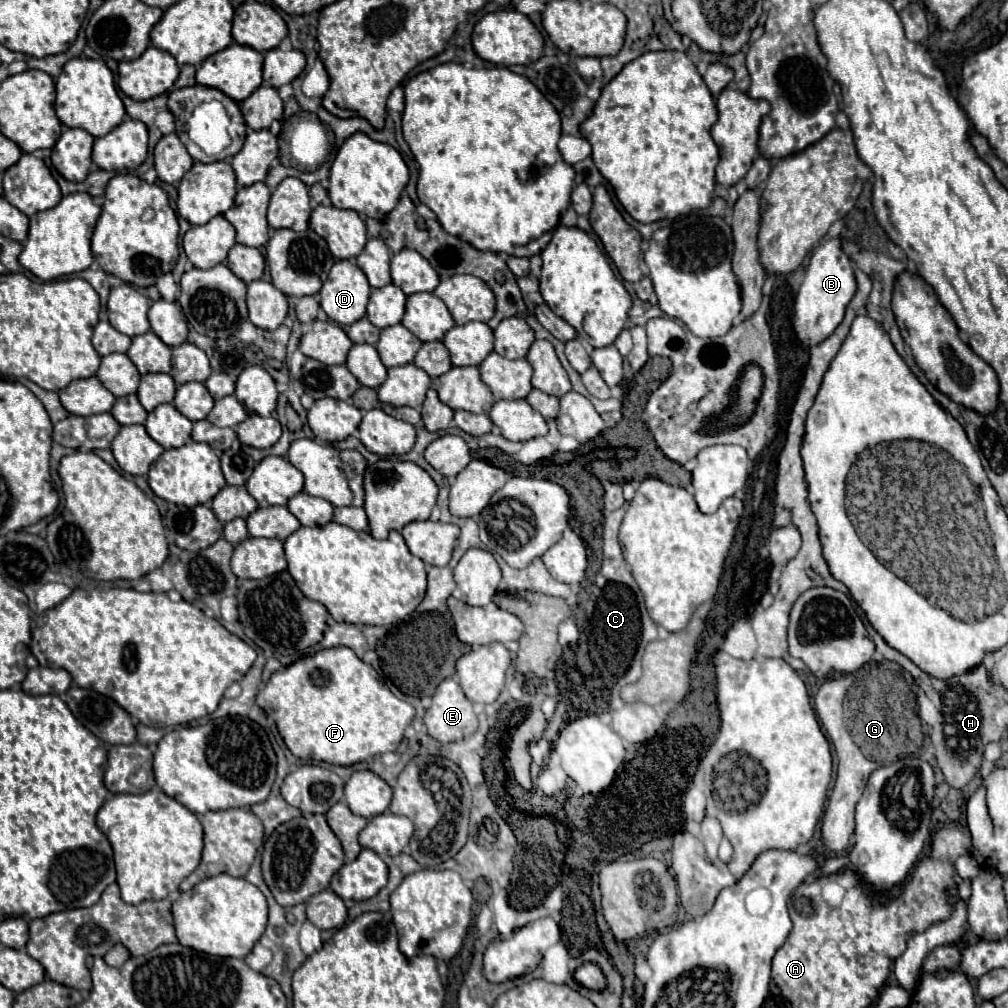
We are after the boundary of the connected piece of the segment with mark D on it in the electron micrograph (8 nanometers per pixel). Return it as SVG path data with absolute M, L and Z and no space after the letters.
M341 260L331 268L319 292L319 304L331 320L349 326L365 316L369 294L371 286L363 270L351 260Z

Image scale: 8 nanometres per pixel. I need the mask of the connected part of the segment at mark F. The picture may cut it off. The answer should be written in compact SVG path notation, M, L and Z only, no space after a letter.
M327 648L313 656L305 656L291 666L277 670L265 688L257 694L257 704L267 712L269 718L277 724L281 738L293 756L303 760L317 760L339 766L353 766L367 758L395 752L399 742L403 740L405 728L411 724L415 716L415 708L403 700L399 700L379 678L379 674L357 658L351 648Z

